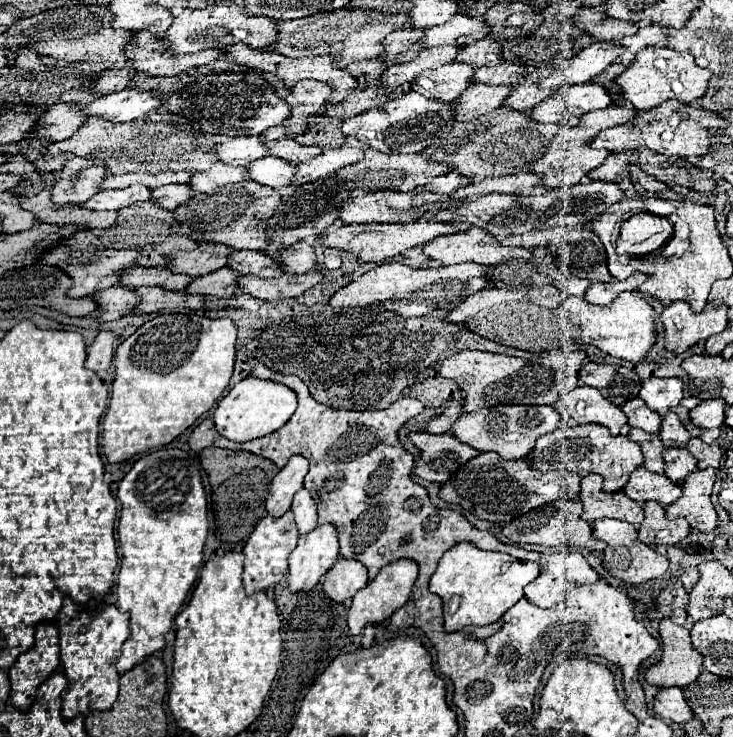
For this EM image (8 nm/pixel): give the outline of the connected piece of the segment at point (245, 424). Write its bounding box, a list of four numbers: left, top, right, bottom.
[213,377,297,441]

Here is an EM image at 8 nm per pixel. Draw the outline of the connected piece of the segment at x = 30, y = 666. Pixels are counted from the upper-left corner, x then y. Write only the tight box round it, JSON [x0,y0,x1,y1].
[9,621,59,711]

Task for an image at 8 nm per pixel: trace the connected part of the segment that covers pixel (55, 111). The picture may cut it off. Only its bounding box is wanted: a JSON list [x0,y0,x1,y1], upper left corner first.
[33,103,85,141]

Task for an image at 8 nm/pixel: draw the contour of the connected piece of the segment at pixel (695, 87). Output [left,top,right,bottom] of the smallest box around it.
[617,47,711,111]

